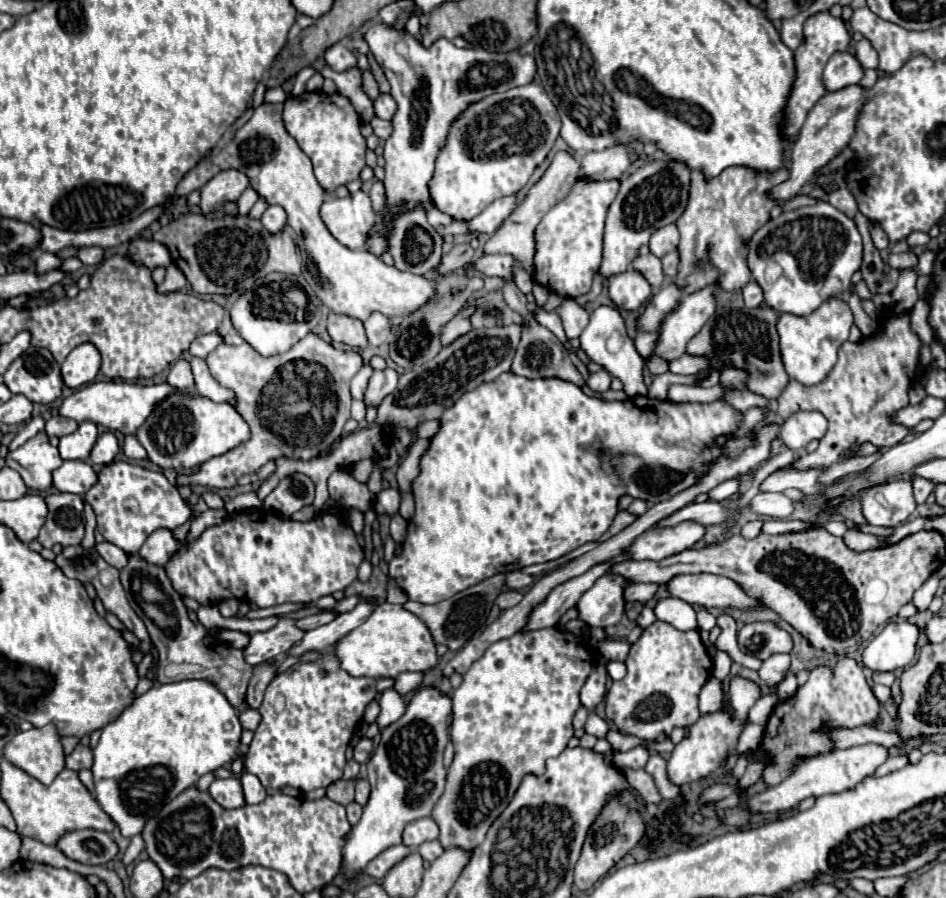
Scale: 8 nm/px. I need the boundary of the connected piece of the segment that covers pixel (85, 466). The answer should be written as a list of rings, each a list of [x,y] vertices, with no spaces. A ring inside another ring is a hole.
[[[63,461],[63,465],[53,471],[53,487],[63,493],[83,495],[97,479],[97,471],[87,461]]]

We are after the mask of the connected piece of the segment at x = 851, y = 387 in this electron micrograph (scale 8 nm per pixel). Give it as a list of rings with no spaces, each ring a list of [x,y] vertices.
[[[909,313],[901,317],[887,315],[881,319],[881,331],[877,335],[865,337],[859,343],[845,341],[841,345],[839,361],[825,381],[805,387],[791,379],[779,397],[779,415],[787,419],[793,415],[793,407],[819,411],[829,421],[829,429],[817,451],[797,457],[789,467],[795,467],[797,471],[823,469],[819,483],[831,485],[839,477],[859,473],[873,463],[871,457],[851,455],[859,443],[875,443],[881,449],[901,443],[909,435],[909,429],[895,423],[893,415],[895,411],[909,405],[907,391],[917,377],[919,349],[921,341],[909,327]]]

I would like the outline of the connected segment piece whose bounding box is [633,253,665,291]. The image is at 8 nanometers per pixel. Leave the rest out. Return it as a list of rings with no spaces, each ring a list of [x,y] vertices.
[[[639,255],[633,261],[633,269],[637,269],[653,287],[653,291],[659,291],[663,287],[663,271],[661,271],[661,259],[657,259],[655,255]]]

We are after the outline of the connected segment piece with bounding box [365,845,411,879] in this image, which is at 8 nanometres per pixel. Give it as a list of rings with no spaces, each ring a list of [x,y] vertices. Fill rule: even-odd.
[[[405,845],[389,847],[389,849],[385,849],[381,855],[377,855],[377,857],[365,867],[365,873],[367,873],[369,877],[383,879],[383,875],[385,875],[395,863],[399,863],[403,857],[407,857],[409,851],[411,851],[411,849],[405,847]]]

